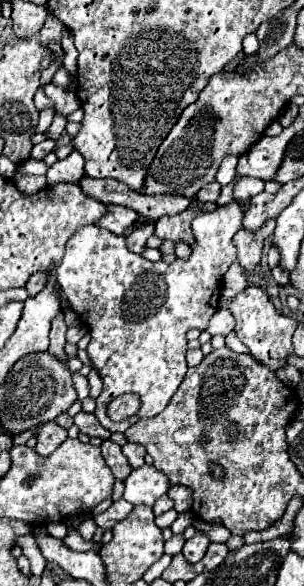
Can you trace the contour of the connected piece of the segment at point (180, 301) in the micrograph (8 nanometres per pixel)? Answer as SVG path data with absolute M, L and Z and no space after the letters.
M230 202L220 206L216 212L198 214L192 220L192 230L196 234L196 246L192 246L192 256L188 260L176 260L172 264L166 262L150 262L142 254L134 254L126 246L126 236L116 236L100 226L82 226L66 244L64 258L56 270L58 284L68 298L68 306L78 314L80 322L90 330L90 344L86 348L92 366L104 380L104 388L96 398L96 418L110 432L124 432L132 420L112 422L106 414L108 404L124 394L136 392L142 400L138 418L152 418L160 414L174 392L178 390L184 374L186 374L186 332L190 328L204 330L208 326L210 316L218 310L220 298L220 282L230 264L236 260L236 248L232 244L232 236L242 228L242 206L238 202Z

